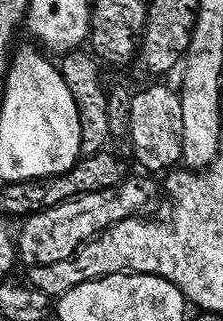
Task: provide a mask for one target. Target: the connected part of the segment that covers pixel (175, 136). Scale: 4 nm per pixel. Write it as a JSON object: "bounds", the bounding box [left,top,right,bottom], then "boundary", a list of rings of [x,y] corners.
{"bounds":[129,82,184,175],"boundary":[[[155,82],[134,94],[129,143],[137,162],[151,175],[167,173],[177,167],[184,156],[184,108],[179,93],[166,86],[167,83]]]}

